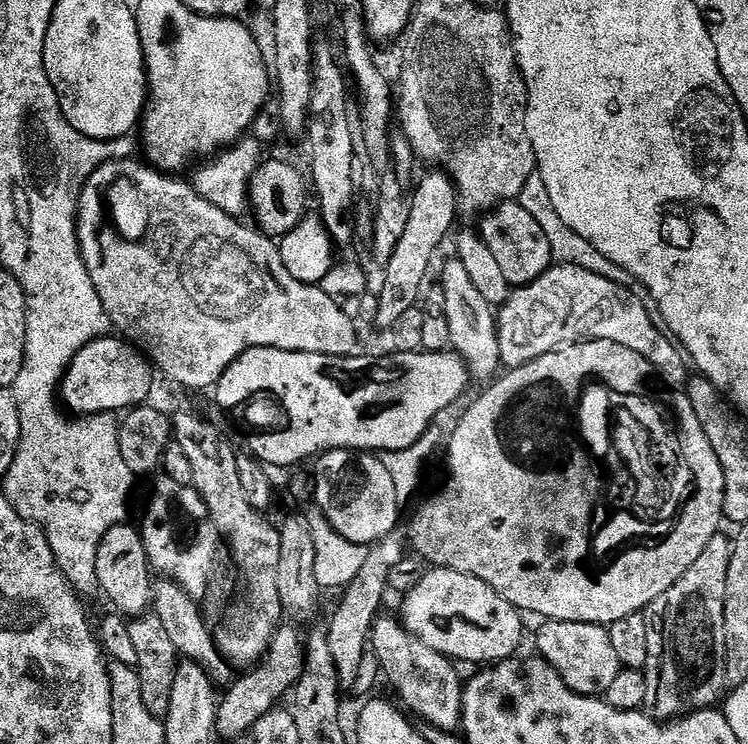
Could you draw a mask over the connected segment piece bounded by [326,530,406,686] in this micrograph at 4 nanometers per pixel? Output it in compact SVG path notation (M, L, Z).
M394 531L369 547L362 570L358 571L357 577L343 589L344 597L341 598L332 621L327 621L328 641L331 644L331 653L334 654L336 679L341 685L350 686L354 682L361 668L363 652L370 648L372 624L376 617L381 615L383 608L380 607L383 606L384 596L386 597L388 592L390 570L398 566L398 562L406 555L406 536L405 533L403 536L402 532Z

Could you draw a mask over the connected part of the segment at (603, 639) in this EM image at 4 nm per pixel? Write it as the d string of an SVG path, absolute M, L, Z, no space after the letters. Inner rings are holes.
M544 620L536 644L540 647L539 655L560 675L562 682L570 686L580 696L603 697L610 690L614 678L622 671L618 662L618 653L610 643L610 634L603 624L586 622L562 622Z

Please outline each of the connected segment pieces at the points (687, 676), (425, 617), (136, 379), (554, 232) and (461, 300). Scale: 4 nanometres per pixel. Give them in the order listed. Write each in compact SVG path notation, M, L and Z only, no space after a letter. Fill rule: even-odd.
M718 534L710 538L706 550L698 554L694 566L655 600L646 609L648 618L648 632L653 637L650 642L648 666L643 669L646 678L646 702L643 711L654 720L667 722L682 716L689 716L691 712L700 712L704 708L713 707L717 702L716 695L721 695L720 670L723 655L726 654L725 623L723 621L723 602L725 601L725 587L727 567L730 566L732 545L729 537Z
M433 567L425 571L418 586L403 593L402 600L404 627L453 662L465 660L468 664L480 664L476 666L491 666L519 653L516 651L524 640L525 617L502 594L470 574Z
M118 336L100 337L88 343L71 360L60 384L60 400L73 415L116 414L143 405L152 390L153 365L129 341Z
M533 174L526 182L526 186L522 186L518 203L522 206L522 210L527 210L538 221L538 226L542 226L546 238L550 241L552 258L556 264L582 266L582 270L590 270L590 274L602 274L602 278L610 278L610 282L622 286L634 298L638 298L638 302L642 302L642 306L646 306L646 314L650 314L650 322L654 322L654 326L659 332L668 332L666 318L662 318L662 310L658 310L658 302L654 302L654 298L650 298L646 286L642 286L642 282L638 282L638 278L634 278L634 274L630 274L624 268L614 266L614 262L610 262L610 258L606 258L606 254L598 254L598 250L594 250L594 246L590 246L590 242L586 242L586 238L582 238L582 234L574 234L574 230L570 230L570 226L566 226L566 222L562 222L562 218L558 218L558 210L554 210L554 202L550 202L550 193L546 190L546 182L542 182L542 178L538 174Z
M455 258L449 260L442 270L442 281L440 281L446 307L447 326L450 329L449 347L463 358L463 362L468 368L468 375L475 383L478 381L482 382L481 384L488 384L497 377L502 366L495 311L493 305L486 302L477 287L473 285L462 262Z

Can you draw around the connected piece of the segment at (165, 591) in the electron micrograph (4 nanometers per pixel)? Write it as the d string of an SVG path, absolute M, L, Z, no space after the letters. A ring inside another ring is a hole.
M157 579L152 593L151 607L155 616L162 621L162 627L170 637L170 642L174 642L177 653L183 659L194 661L212 680L213 685L227 686L232 683L234 679L232 665L221 656L213 629L211 627L208 629L208 624L200 613L201 605L188 596L186 590L182 590L182 586L178 586L173 580Z

